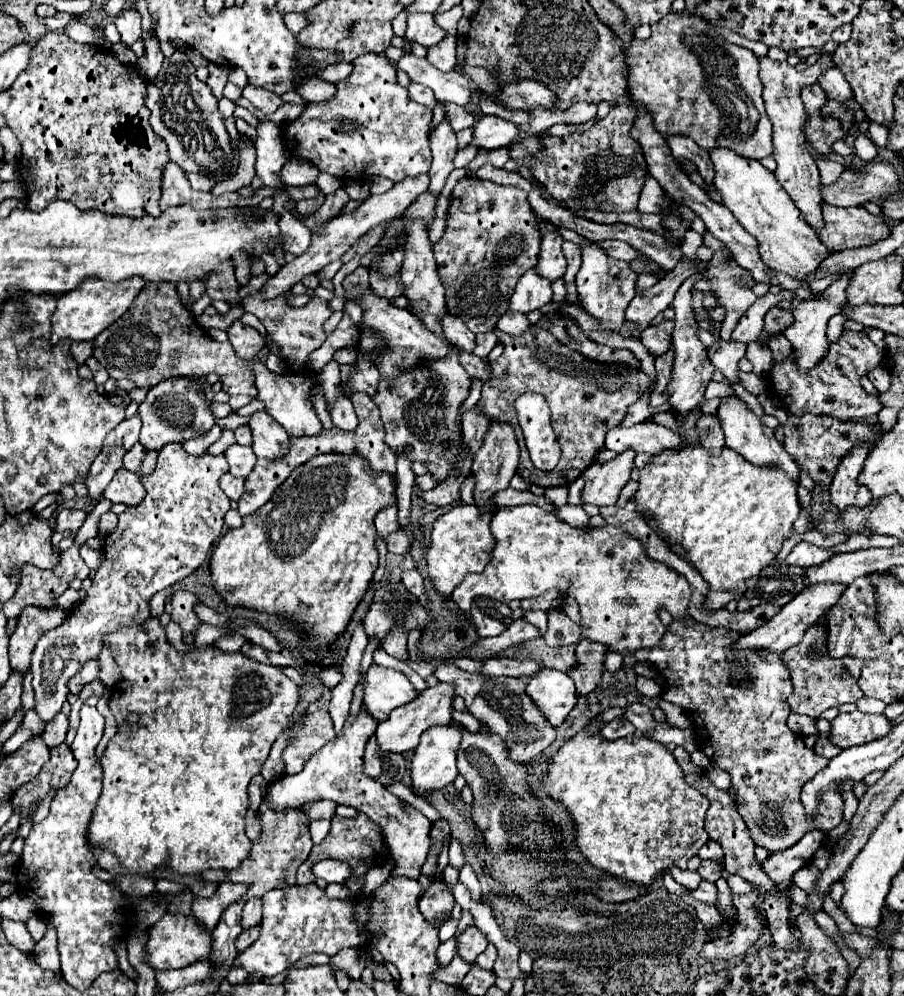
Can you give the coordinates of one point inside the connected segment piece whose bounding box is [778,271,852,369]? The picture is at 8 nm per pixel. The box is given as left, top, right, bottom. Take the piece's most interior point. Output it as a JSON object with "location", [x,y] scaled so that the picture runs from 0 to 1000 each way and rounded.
{"location":[893,335]}

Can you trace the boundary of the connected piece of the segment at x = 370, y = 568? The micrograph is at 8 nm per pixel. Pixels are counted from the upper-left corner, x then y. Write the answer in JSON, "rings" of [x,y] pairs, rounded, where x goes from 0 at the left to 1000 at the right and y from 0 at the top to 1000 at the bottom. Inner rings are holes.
{"rings":[[[352,457],[327,469],[294,507],[270,519],[268,529],[252,531],[243,539],[232,563],[237,589],[252,607],[319,617],[338,628],[345,642],[336,650],[336,658],[343,666],[350,666],[352,656],[383,632],[418,571],[414,519],[434,505],[438,505],[438,477],[416,477],[400,457]]]}

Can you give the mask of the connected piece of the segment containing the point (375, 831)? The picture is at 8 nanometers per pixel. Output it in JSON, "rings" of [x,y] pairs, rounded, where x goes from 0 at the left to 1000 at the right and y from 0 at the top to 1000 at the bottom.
{"rings":[[[396,818],[392,822],[367,822],[367,830],[365,836],[361,838],[361,842],[354,848],[345,850],[345,856],[341,860],[341,866],[336,866],[330,872],[330,889],[341,889],[347,885],[347,879],[343,874],[343,868],[356,864],[356,862],[374,862],[387,868],[389,872],[389,881],[403,881],[412,870],[423,868],[425,864],[431,862],[431,854],[429,848],[425,848],[425,836],[420,834],[420,830],[416,830],[405,818]]]}

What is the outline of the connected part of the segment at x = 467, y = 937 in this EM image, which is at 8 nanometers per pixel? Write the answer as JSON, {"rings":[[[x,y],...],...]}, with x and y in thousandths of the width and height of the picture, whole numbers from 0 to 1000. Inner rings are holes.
{"rings":[[[524,929],[515,931],[509,939],[504,939],[504,957],[515,967],[524,967],[527,961],[538,953],[538,949],[538,941]]]}

